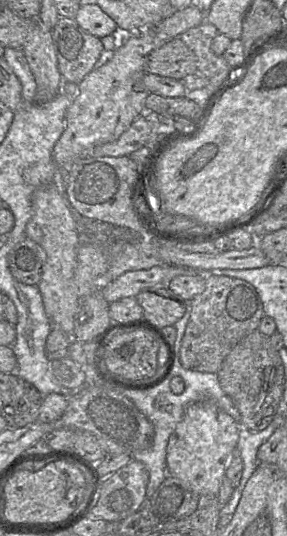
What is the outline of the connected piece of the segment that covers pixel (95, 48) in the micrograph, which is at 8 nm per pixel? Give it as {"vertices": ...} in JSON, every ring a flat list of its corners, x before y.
{"vertices":[[59,17,51,33,62,79,79,85,104,51,101,39,84,30,75,18]]}

